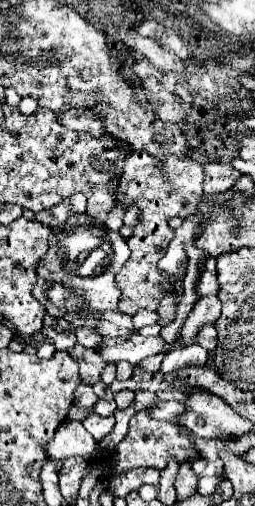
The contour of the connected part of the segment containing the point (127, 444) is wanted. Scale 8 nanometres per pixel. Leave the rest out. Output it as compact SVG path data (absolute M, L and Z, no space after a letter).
M148 409L138 411L132 419L130 419L130 429L128 435L116 445L116 451L110 457L102 457L102 473L108 473L110 477L114 477L120 471L126 469L134 469L134 467L154 467L154 469L164 469L170 461L182 463L190 457L198 457L198 451L194 449L194 443L190 441L190 437L186 437L186 427L174 425L170 421L156 421L150 417Z

